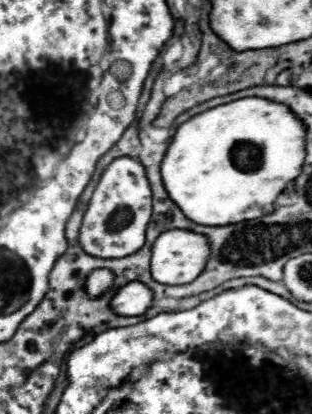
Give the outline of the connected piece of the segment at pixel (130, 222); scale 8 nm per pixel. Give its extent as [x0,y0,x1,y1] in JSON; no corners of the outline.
[79,157,151,259]

